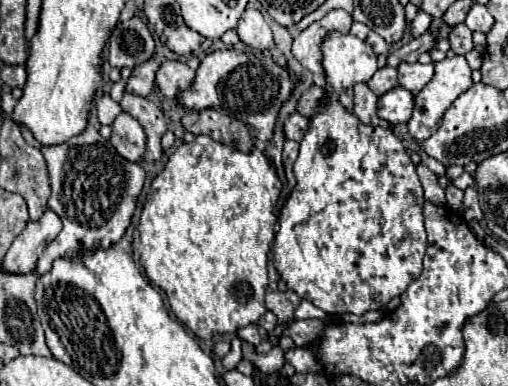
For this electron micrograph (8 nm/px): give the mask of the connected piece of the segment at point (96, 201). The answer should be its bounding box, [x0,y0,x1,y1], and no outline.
[22,125,144,275]

